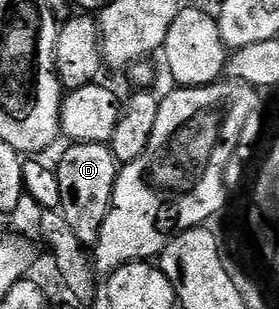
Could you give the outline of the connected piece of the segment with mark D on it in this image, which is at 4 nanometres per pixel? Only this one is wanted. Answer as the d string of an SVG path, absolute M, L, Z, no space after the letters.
M79 142L67 147L58 166L56 165L62 202L60 209L72 232L76 232L76 240L80 240L87 248L93 248L98 242L98 233L110 211L120 163L109 145L101 142Z

